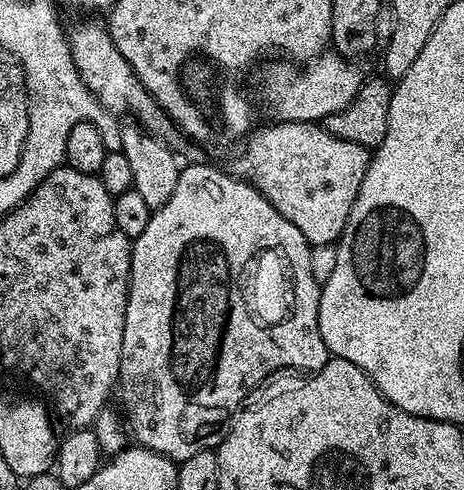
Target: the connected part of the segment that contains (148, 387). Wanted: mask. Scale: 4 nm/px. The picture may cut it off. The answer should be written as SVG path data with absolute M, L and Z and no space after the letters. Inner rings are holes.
M193 163L190 167L187 167L187 165L181 167L181 176L175 185L175 193L171 193L167 205L156 208L152 212L142 235L132 240L129 256L131 261L129 300L127 301L125 328L123 329L119 395L121 391L121 403L125 406L123 415L127 420L128 430L140 446L174 461L195 457L195 453L216 448L220 444L223 435L220 430L217 432L217 426L220 423L222 425L228 424L234 412L244 404L241 402L248 397L249 391L255 390L268 375L273 375L276 371L283 370L284 367L294 367L297 371L305 371L304 373L312 373L323 369L323 365L331 356L329 347L323 341L319 329L319 301L321 300L322 284L317 283L311 273L312 251L313 247L307 241L307 237L303 237L303 233L299 233L299 229L295 229L295 225L291 221L287 221L287 217L283 217L283 213L279 213L277 207L271 206L248 181L236 178L229 173L224 175L219 168L208 167L205 163ZM265 243L293 243L293 268L296 268L297 271L297 287L301 287L301 291L297 291L297 295L305 295L305 315L293 319L293 322L275 325L271 329L263 329L253 323L248 313L242 309L240 298L234 295L233 299L234 271L241 268L245 259L253 258L261 251L266 251ZM243 245L247 249L245 252L241 250Z

